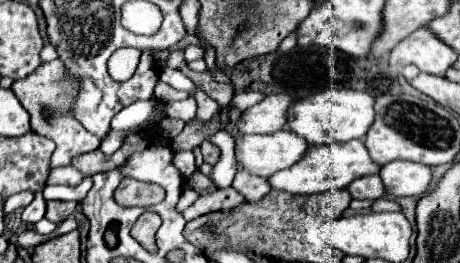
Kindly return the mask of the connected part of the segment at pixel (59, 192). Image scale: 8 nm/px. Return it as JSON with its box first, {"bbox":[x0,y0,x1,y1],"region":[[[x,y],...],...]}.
{"bbox":[42,178,92,202],"region":[[[84,178],[76,188],[70,188],[70,186],[46,186],[42,196],[46,198],[46,201],[74,200],[74,202],[80,202],[82,196],[86,196],[86,192],[90,190],[90,186],[92,186],[92,178]]]}

